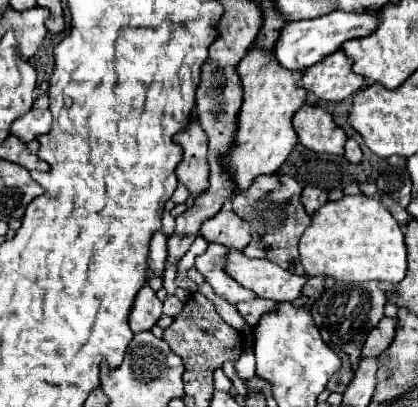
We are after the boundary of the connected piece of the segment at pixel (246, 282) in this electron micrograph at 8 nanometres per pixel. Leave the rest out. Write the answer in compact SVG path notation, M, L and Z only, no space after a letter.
M229 250L225 272L241 286L255 292L257 298L269 298L275 302L293 302L299 298L305 284L305 276L291 274L269 260L249 260L239 250Z

